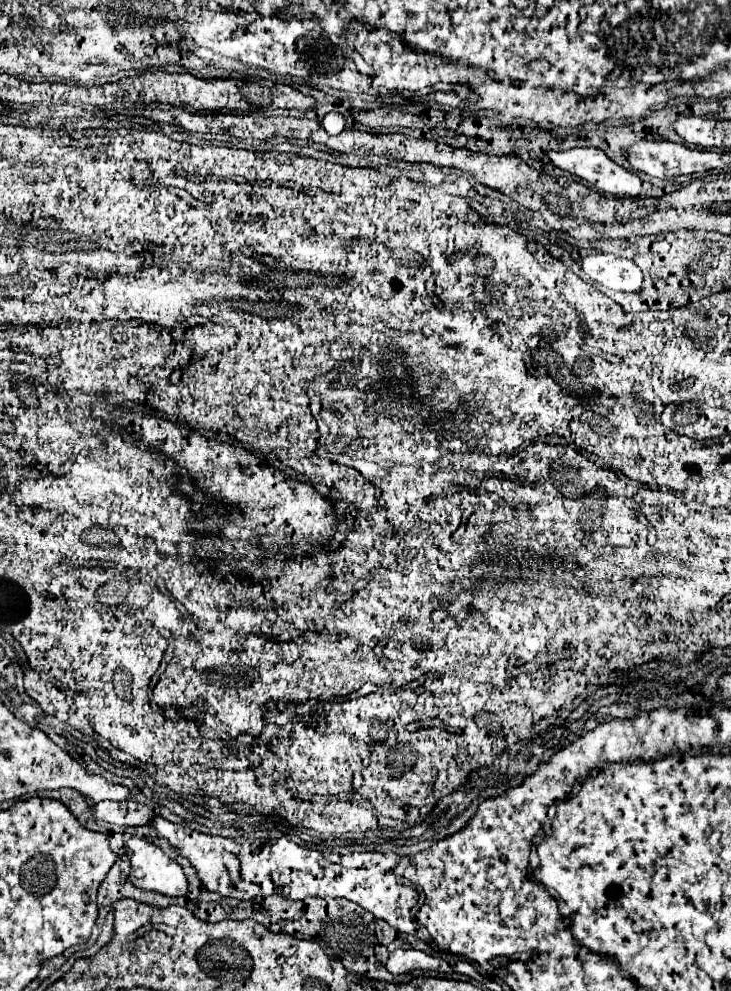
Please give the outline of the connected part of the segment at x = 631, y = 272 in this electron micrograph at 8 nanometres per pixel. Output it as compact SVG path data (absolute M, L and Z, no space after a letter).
M591 255L581 261L581 269L589 279L613 291L639 291L643 283L641 269L631 259L615 255Z

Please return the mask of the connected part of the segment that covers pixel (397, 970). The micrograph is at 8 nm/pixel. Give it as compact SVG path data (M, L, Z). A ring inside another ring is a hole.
M397 949L389 955L387 959L387 971L391 975L401 975L401 973L411 973L411 971L437 971L441 973L443 961L427 955L425 951L415 951L415 949Z

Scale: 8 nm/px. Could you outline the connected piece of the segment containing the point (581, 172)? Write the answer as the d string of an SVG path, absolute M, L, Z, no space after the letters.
M579 147L567 151L549 151L551 163L571 175L589 181L593 187L617 195L617 197L637 197L641 193L641 179L613 163L597 147Z

